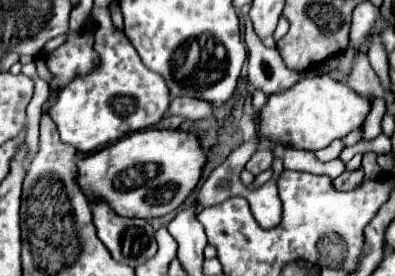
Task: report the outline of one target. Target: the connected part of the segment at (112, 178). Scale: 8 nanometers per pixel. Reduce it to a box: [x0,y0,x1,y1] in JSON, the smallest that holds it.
[77,129,207,219]

